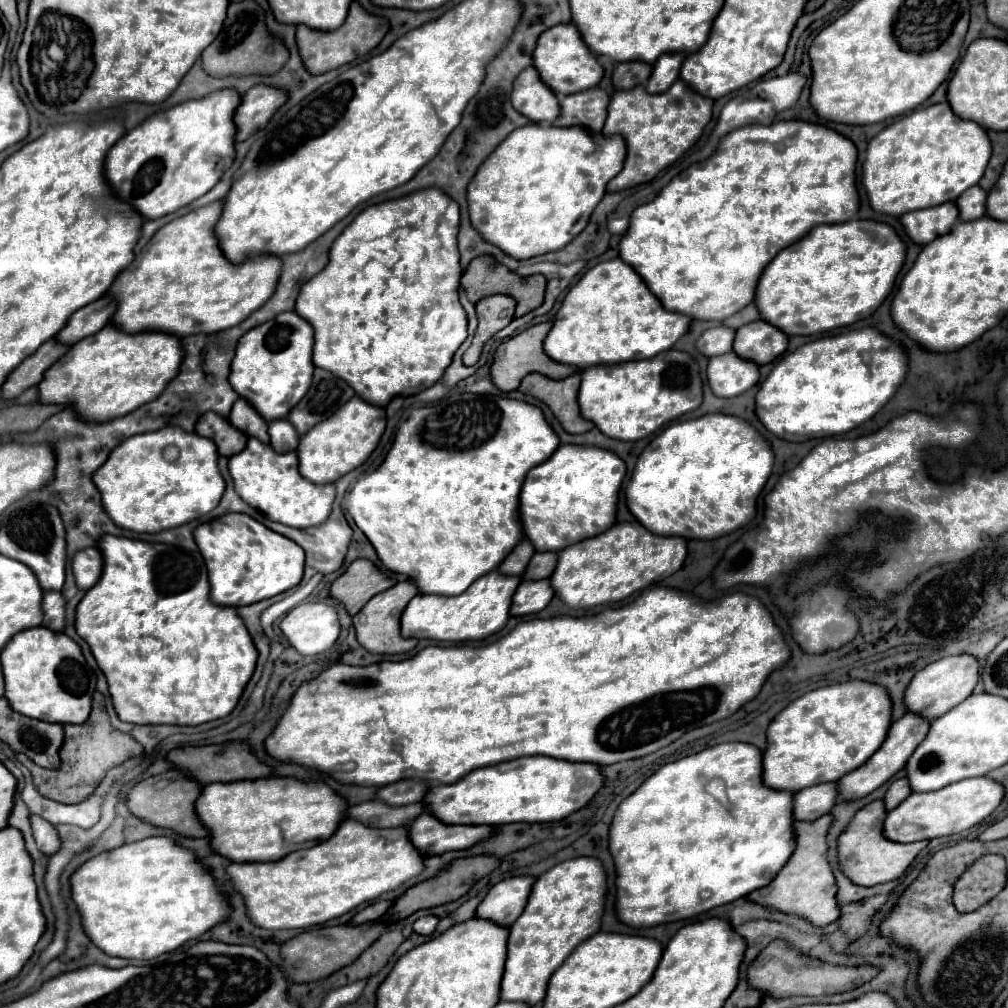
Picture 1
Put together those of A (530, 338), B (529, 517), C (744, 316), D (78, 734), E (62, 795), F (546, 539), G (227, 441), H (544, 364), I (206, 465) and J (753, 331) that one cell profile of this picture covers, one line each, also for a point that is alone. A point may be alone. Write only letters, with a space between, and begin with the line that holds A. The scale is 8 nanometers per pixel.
A H
B F
C
D E
G
I
J

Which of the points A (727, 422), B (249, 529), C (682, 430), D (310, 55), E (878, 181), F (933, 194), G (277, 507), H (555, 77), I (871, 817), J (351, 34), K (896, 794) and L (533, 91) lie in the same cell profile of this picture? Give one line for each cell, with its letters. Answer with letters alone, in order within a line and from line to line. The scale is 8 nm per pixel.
A C
B
D J
E F
G
H
I
K
L

